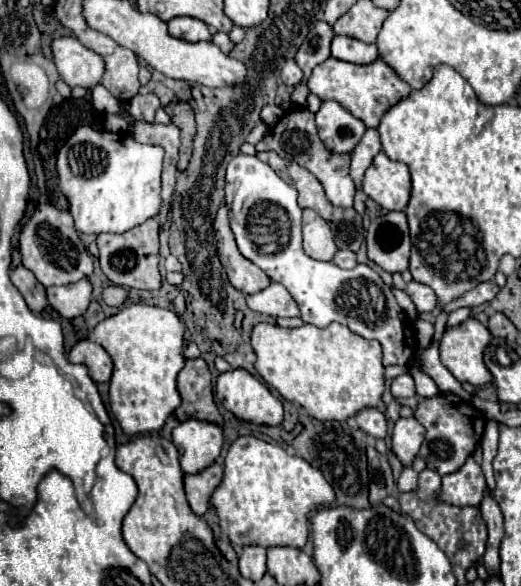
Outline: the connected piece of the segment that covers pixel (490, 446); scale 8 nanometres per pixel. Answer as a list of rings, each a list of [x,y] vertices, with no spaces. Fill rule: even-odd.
[[[490,421],[484,435],[482,435],[482,451],[484,451],[484,461],[482,461],[482,469],[484,469],[484,477],[486,477],[486,485],[490,489],[496,487],[494,483],[494,473],[492,473],[492,459],[496,455],[498,449],[498,425],[496,421]]]

